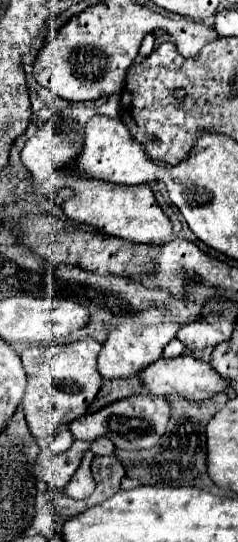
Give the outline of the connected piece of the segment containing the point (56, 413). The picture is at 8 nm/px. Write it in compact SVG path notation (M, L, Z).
M82 337L66 345L34 345L22 351L20 357L28 375L28 387L20 407L28 429L36 439L50 441L60 425L68 425L86 413L102 383L102 375L96 369L100 351L102 345L92 337Z

